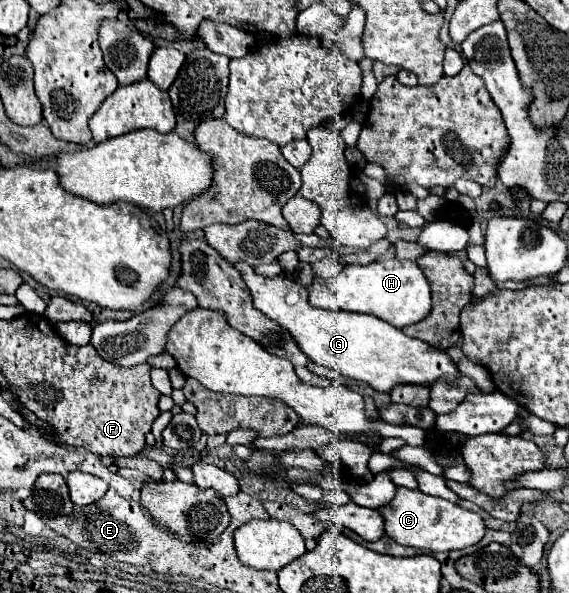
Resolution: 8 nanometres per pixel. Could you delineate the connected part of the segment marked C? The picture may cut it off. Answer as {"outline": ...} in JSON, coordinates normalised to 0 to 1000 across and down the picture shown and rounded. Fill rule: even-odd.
{"outline":[[[696,821],[692,841],[682,852],[668,855],[664,865],[671,865],[675,872],[675,899],[685,909],[699,912],[703,919],[721,919],[752,929],[794,929],[826,922],[851,906],[854,892],[840,865],[812,858],[808,852],[791,848],[784,841],[756,838],[738,825]]]}

